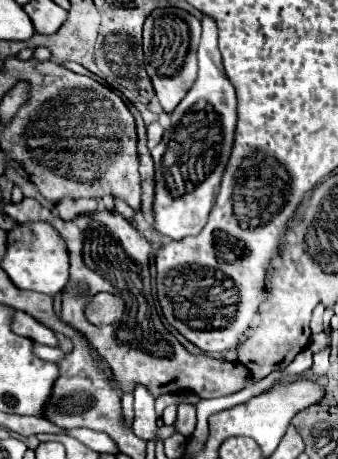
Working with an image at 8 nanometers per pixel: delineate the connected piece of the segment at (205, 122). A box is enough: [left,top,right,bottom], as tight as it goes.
[151,16,237,240]

